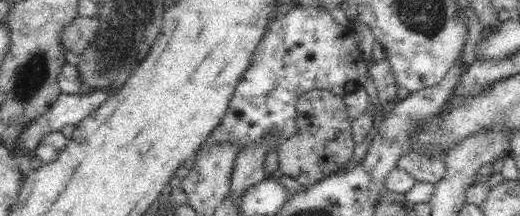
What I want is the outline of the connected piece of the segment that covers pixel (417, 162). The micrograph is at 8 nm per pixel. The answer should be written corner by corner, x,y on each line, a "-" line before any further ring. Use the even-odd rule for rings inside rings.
415,150
404,153
396,167
406,171
415,181
435,183
444,174
443,162
437,157
421,156

